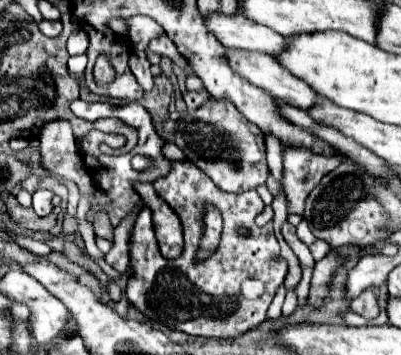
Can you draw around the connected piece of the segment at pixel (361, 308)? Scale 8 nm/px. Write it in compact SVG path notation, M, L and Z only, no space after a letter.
M364 290L358 298L354 298L352 304L350 304L350 310L364 316L366 320L376 318L380 314L380 308L378 308L378 302L376 302L374 290Z

